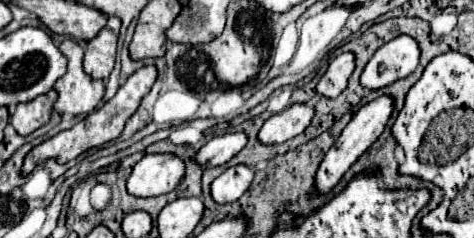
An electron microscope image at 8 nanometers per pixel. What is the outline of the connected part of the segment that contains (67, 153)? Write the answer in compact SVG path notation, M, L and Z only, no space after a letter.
M146 65L146 67L138 69L132 77L128 77L128 81L118 89L118 93L116 93L110 101L106 101L106 103L102 105L102 109L92 111L86 119L78 121L74 127L70 127L70 129L66 129L66 131L60 131L56 137L46 139L44 143L36 145L36 147L26 155L24 165L22 165L22 173L24 173L24 175L30 173L38 163L42 163L42 161L46 161L46 159L50 159L50 157L56 157L60 163L72 161L72 159L76 159L80 153L84 153L84 151L88 151L88 149L92 149L92 147L100 147L102 143L108 143L108 141L116 139L116 137L122 133L124 123L128 121L128 117L138 109L138 105L140 105L140 101L144 99L144 95L148 95L148 91L152 89L156 77L158 77L158 69L156 69L154 65Z

